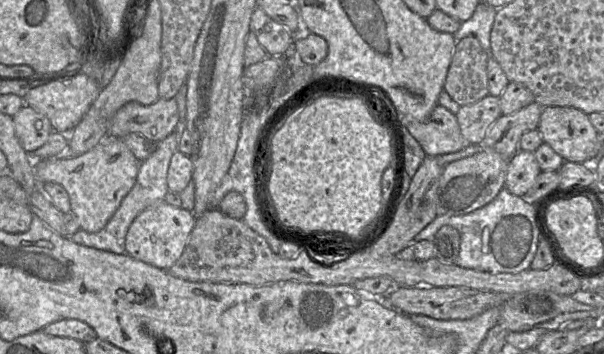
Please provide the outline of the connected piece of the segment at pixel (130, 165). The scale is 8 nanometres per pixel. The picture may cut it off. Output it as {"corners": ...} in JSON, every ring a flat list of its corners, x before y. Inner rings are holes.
{"corners":[[106,139,82,155,63,155,63,157,36,160,34,161,34,172,39,184,52,182,61,185,69,195,70,213,76,216,80,229,88,233,96,233,107,225,123,198,134,186,140,163,122,139]]}

